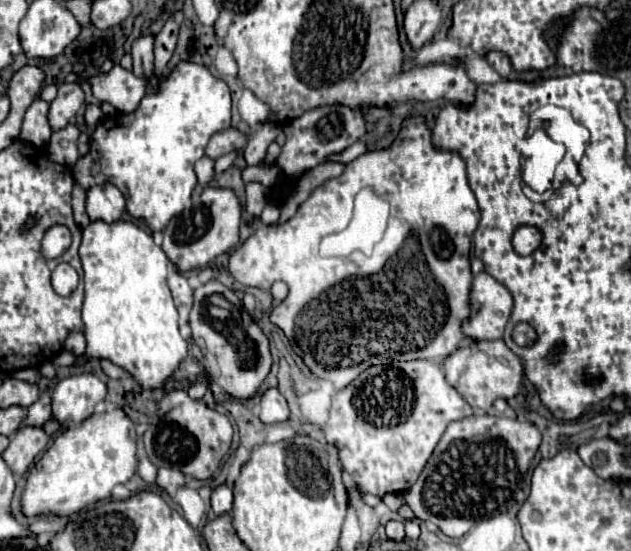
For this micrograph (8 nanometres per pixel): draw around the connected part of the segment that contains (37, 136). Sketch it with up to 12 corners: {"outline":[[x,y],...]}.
{"outline":[[35,99],[25,113],[21,141],[35,147],[51,137],[49,103]]}

